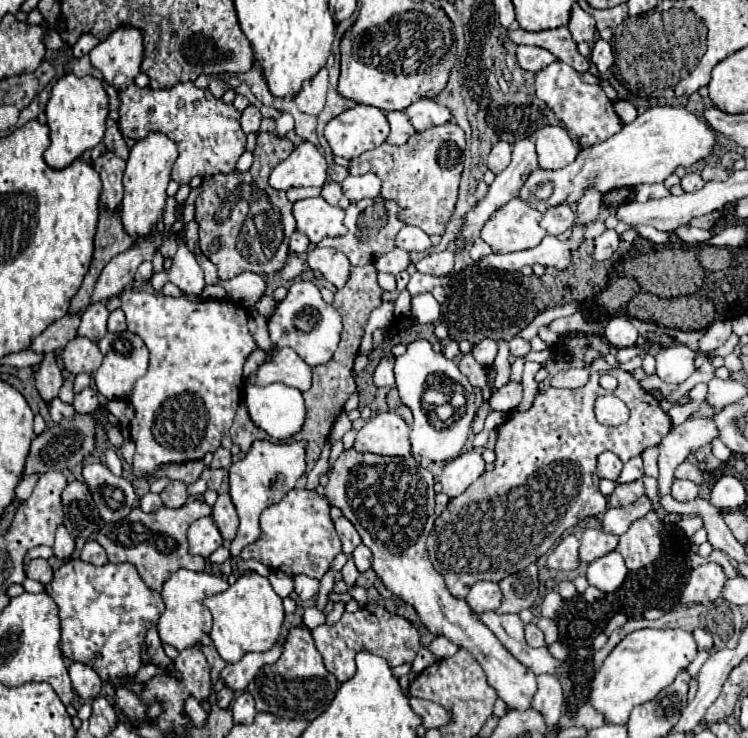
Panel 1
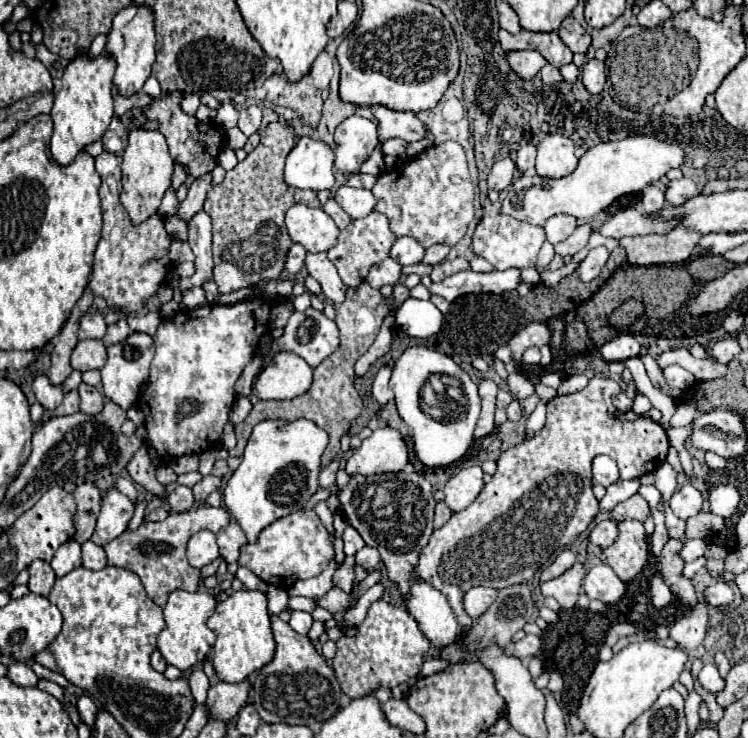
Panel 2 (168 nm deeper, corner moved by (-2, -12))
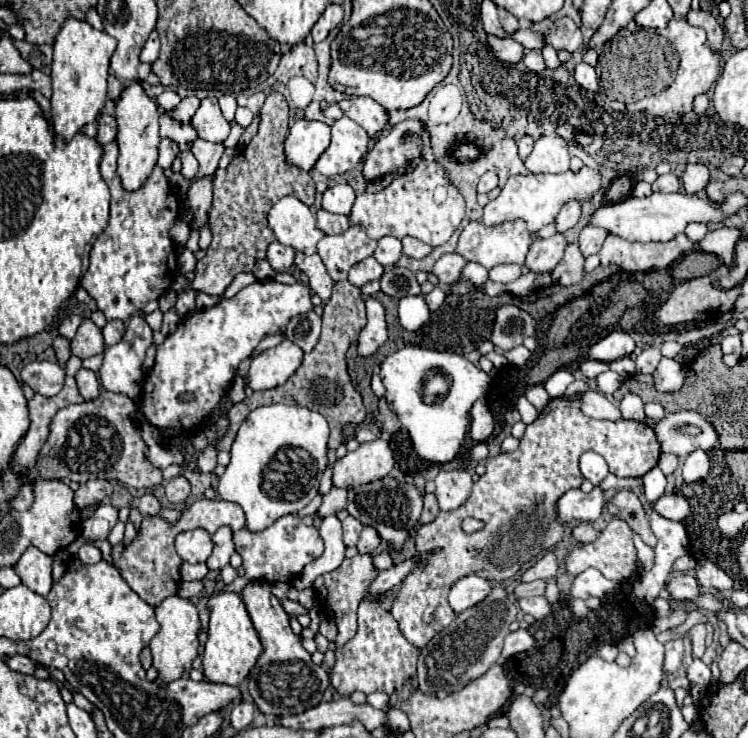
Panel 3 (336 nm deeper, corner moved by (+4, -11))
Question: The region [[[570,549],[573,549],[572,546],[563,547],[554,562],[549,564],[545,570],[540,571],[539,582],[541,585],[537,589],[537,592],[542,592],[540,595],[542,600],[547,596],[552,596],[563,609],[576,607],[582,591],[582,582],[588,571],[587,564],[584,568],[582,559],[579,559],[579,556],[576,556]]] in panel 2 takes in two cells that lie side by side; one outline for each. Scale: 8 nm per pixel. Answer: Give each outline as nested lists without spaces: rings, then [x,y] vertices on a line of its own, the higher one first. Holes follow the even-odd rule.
[[[572,546],[563,547],[554,562],[549,564],[545,570],[540,571],[539,582],[544,583],[557,578],[574,565],[579,556],[576,556],[570,549],[573,549]]]
[[[578,559],[574,565],[557,578],[541,583],[537,592],[542,592],[542,600],[547,596],[552,596],[558,601],[563,609],[576,607],[579,595],[582,591],[582,582],[588,571],[587,564],[582,564],[582,559]]]

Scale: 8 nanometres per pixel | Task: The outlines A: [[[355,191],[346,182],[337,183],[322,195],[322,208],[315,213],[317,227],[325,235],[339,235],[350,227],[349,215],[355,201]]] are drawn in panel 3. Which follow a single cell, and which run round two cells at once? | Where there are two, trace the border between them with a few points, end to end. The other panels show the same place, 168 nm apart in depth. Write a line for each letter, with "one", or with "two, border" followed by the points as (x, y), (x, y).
A: two, border (321, 209), (324, 208), (330, 212), (348, 216)

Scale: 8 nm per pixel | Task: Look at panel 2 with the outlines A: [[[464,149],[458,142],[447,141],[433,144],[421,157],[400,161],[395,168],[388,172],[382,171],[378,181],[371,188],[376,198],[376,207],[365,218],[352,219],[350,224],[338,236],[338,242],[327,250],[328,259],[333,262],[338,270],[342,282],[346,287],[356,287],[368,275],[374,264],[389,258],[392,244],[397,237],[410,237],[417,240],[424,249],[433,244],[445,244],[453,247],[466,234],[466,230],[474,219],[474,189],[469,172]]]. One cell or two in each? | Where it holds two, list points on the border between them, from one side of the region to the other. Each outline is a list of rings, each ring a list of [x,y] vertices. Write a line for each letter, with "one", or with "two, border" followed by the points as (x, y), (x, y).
A: two, border (374, 211), (378, 211), (387, 219), (389, 228), (397, 236)

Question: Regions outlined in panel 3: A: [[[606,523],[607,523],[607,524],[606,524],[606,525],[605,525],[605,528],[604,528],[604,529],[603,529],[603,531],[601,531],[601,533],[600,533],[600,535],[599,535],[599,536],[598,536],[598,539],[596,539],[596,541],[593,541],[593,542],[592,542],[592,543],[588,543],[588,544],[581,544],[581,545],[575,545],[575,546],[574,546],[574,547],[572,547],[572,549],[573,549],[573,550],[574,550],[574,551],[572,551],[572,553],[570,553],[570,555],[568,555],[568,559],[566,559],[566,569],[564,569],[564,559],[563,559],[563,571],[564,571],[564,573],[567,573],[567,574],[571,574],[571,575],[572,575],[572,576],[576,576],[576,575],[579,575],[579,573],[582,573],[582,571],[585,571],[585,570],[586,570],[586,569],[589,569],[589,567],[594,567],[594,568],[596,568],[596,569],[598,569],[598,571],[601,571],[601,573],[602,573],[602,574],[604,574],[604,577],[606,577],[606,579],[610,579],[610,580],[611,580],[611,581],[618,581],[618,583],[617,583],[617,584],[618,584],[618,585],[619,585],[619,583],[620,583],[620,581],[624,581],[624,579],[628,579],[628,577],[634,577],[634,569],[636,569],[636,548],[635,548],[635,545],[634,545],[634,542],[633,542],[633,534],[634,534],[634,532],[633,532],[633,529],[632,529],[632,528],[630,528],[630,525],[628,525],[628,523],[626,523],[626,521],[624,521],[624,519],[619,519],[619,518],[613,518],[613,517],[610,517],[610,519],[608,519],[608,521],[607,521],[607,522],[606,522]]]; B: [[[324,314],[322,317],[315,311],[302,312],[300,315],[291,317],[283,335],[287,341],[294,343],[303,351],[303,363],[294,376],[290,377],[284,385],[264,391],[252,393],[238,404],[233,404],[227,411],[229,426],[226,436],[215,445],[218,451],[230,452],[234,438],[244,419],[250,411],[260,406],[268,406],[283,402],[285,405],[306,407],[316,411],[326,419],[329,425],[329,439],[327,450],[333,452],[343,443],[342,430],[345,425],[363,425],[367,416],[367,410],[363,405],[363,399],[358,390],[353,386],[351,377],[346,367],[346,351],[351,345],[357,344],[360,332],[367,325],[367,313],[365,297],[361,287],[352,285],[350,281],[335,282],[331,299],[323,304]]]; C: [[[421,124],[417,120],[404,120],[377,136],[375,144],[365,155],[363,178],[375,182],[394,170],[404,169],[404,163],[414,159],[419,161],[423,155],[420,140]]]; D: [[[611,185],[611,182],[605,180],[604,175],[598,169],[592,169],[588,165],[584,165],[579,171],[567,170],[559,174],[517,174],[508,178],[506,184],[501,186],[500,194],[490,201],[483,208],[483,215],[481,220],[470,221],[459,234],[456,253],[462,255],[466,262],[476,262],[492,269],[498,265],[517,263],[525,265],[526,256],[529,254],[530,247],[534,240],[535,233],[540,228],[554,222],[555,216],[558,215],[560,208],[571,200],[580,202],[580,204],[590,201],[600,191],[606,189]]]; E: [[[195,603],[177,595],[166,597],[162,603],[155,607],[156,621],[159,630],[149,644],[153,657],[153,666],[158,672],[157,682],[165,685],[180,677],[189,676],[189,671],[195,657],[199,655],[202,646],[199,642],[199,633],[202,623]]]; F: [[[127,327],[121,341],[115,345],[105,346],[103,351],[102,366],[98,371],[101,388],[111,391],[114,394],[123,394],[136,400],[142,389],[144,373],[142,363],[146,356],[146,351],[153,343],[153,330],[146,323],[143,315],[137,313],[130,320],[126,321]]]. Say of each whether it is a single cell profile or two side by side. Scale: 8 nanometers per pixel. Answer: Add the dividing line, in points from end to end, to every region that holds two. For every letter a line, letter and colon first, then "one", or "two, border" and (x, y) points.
A: one
B: two, border (321, 317), (319, 339), (308, 353), (303, 354)
C: one
D: two, border (480, 221), (487, 225), (492, 225), (519, 218), (524, 221), (526, 228), (533, 235)
E: one
F: one

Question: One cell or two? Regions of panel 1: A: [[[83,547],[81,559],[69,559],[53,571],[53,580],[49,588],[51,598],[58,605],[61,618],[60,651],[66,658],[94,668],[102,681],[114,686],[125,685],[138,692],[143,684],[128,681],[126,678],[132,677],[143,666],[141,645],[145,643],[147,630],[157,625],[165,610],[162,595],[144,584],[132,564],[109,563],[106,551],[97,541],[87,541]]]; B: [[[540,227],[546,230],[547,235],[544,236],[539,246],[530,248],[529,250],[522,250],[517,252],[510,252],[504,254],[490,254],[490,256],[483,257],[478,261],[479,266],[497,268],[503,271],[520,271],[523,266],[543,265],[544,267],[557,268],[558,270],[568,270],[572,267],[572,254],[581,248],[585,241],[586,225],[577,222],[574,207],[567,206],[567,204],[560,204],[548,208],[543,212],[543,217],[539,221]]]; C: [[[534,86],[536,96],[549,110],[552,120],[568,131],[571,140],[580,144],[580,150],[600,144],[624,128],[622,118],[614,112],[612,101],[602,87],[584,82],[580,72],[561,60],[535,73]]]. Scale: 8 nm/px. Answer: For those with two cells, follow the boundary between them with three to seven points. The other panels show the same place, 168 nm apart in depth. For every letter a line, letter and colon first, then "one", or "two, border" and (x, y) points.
A: two, border (80, 559), (93, 565), (108, 563)
B: two, border (576, 222), (562, 237), (547, 234)
C: one

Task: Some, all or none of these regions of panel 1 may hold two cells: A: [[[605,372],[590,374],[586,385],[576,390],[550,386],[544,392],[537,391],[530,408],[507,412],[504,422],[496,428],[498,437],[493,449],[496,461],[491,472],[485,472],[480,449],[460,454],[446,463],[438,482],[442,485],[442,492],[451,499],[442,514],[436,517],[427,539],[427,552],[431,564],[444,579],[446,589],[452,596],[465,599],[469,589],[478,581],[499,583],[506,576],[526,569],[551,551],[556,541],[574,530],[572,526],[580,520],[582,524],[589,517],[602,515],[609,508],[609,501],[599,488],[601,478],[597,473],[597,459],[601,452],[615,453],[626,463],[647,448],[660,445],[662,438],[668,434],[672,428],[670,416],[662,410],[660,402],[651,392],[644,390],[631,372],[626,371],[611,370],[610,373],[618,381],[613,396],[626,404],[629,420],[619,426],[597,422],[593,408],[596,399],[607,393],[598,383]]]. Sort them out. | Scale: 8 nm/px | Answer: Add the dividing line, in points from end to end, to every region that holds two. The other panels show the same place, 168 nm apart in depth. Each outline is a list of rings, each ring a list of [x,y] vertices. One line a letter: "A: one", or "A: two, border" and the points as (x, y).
A: two, border (485, 472), (463, 492), (451, 498)

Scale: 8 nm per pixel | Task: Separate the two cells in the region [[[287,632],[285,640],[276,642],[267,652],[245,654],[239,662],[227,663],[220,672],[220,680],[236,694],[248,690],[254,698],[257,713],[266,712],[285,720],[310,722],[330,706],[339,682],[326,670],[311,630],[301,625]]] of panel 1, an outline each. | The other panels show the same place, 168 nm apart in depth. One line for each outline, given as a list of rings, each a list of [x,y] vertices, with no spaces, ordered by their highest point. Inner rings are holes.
[[[301,625],[287,632],[282,654],[274,664],[266,664],[259,670],[248,691],[254,698],[257,713],[266,712],[285,720],[310,722],[330,706],[339,682],[326,670],[322,655],[314,645],[311,630]]]
[[[285,640],[276,642],[270,650],[262,653],[249,653],[234,664],[226,664],[220,672],[220,680],[225,682],[225,687],[232,688],[235,693],[248,690],[252,686],[255,676],[266,664],[274,664],[283,652]]]

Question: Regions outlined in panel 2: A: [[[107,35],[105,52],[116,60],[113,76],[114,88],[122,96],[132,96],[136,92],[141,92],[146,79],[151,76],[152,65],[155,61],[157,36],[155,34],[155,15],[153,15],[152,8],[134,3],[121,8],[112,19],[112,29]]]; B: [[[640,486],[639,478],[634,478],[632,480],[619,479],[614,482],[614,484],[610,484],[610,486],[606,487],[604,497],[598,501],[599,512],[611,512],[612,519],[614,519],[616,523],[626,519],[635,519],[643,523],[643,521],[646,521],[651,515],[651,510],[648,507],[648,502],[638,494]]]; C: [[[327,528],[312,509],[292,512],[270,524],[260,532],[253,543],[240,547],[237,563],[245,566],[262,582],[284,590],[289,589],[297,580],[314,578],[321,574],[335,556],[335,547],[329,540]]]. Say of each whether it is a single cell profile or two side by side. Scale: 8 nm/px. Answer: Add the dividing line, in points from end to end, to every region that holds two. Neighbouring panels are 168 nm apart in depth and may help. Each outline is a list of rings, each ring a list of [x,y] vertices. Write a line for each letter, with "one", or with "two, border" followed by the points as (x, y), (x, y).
A: one
B: two, border (637, 493), (634, 493), (624, 501), (620, 501), (611, 511)
C: one

